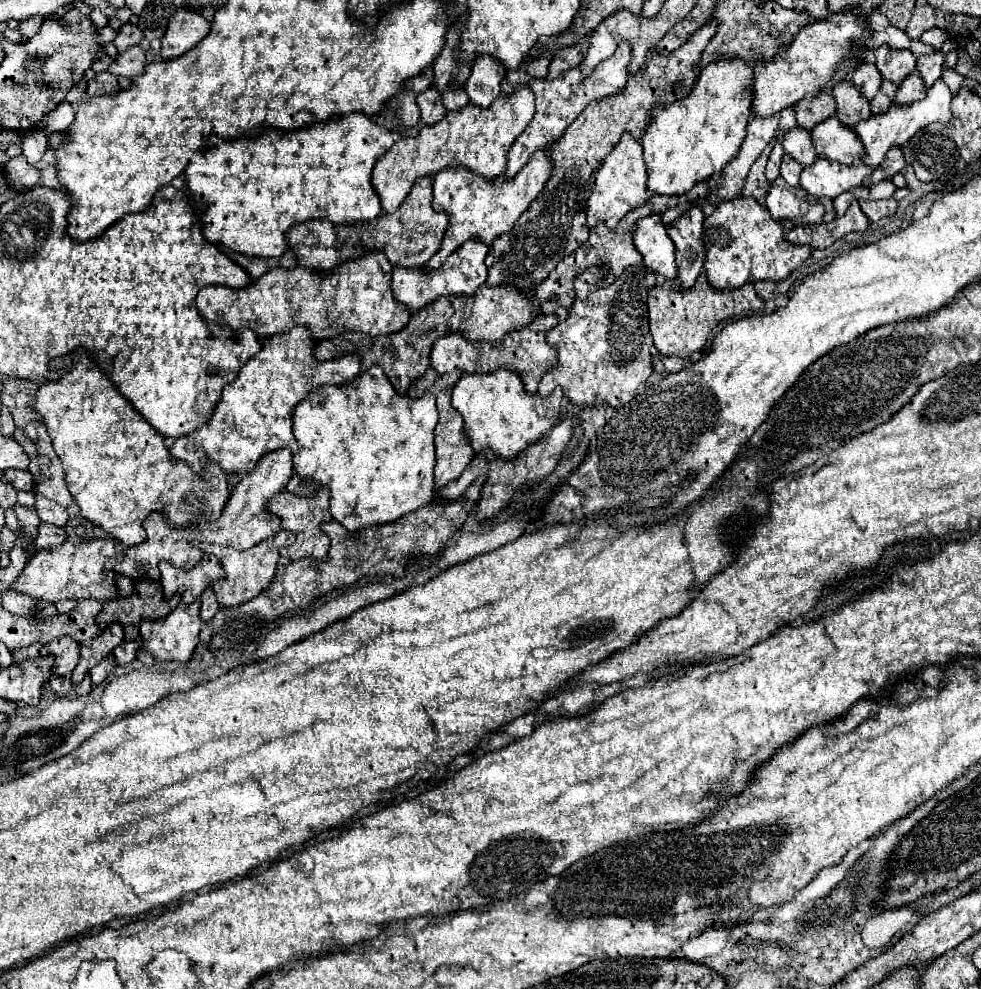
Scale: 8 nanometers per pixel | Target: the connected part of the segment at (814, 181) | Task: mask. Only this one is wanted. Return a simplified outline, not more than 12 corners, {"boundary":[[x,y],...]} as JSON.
{"boundary":[[829,158],[801,172],[801,188],[815,198],[837,198],[859,188],[871,166]]}

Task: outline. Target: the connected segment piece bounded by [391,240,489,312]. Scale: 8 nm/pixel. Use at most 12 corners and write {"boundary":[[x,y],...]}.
{"boundary":[[465,242],[441,270],[393,266],[393,294],[411,312],[439,296],[473,294],[489,248]]}

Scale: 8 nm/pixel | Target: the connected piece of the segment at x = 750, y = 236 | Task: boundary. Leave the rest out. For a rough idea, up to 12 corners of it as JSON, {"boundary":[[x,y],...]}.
{"boundary":[[755,198],[705,218],[713,288],[781,282],[811,256]]}

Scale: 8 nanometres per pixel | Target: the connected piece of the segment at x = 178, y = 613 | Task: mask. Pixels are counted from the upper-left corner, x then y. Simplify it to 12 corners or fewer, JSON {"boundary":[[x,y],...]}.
{"boundary":[[199,598],[141,622],[155,660],[187,662],[199,642]]}

